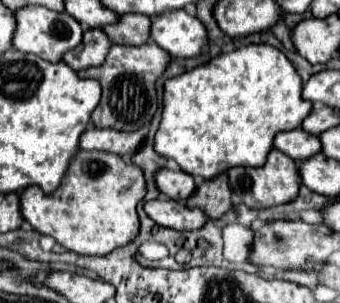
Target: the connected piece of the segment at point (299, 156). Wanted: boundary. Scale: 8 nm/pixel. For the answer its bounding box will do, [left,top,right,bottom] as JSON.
[274,129,322,163]

